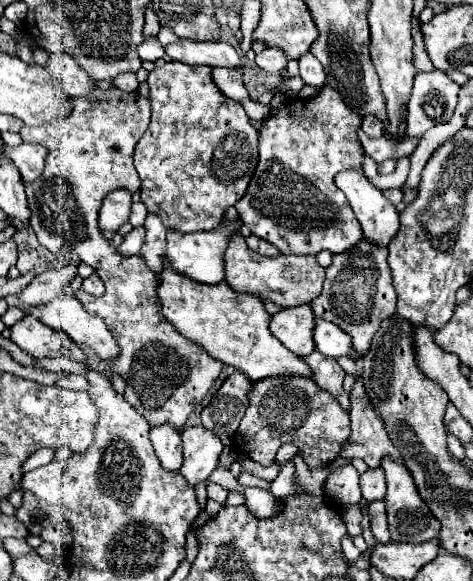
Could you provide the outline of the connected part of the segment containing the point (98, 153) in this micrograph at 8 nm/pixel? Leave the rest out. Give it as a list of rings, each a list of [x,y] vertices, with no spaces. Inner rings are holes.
[[[95,88],[89,96],[73,98],[73,112],[69,118],[41,124],[37,128],[23,126],[23,140],[35,142],[47,148],[47,160],[45,160],[45,172],[41,178],[37,178],[33,184],[27,184],[27,198],[29,208],[33,212],[31,216],[31,228],[35,230],[39,242],[45,248],[57,248],[67,250],[75,256],[79,256],[85,264],[95,268],[99,278],[107,290],[101,298],[93,298],[83,290],[76,292],[76,297],[89,314],[101,316],[107,324],[109,332],[119,342],[121,354],[117,360],[111,360],[111,372],[119,372],[127,386],[125,386],[125,400],[151,424],[173,424],[177,430],[185,426],[187,416],[195,410],[197,404],[201,404],[203,396],[209,392],[213,382],[223,370],[223,364],[219,360],[213,360],[201,346],[193,344],[185,336],[177,334],[173,326],[163,318],[159,296],[157,296],[157,276],[147,268],[147,264],[139,256],[123,256],[119,248],[107,240],[101,230],[97,228],[97,212],[101,208],[101,200],[107,192],[117,188],[127,188],[129,192],[137,192],[141,188],[141,180],[137,176],[137,170],[133,168],[133,150],[139,138],[143,136],[145,128],[149,126],[149,100],[143,98],[137,92],[123,92],[119,88],[99,90]]]

